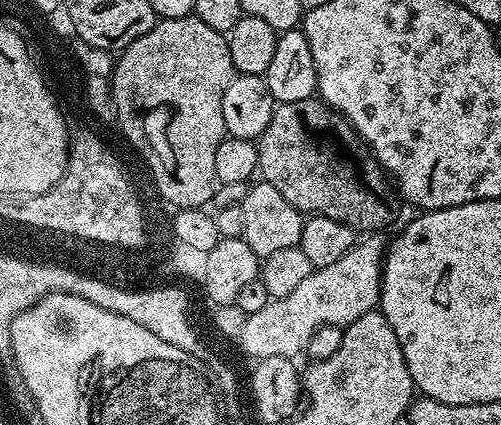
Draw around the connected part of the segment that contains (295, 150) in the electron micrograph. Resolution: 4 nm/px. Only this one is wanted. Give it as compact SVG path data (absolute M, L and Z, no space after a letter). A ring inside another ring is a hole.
M317 97L294 103L276 104L273 117L256 142L260 176L270 183L302 214L321 216L345 223L359 233L379 233L395 217L394 192L387 193L389 177L365 148L352 125Z

